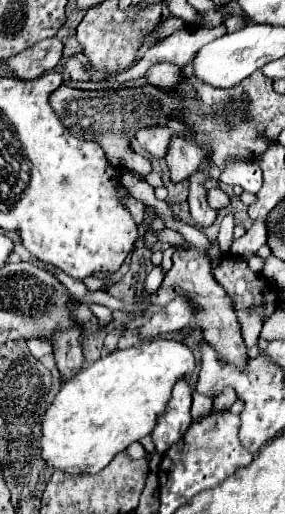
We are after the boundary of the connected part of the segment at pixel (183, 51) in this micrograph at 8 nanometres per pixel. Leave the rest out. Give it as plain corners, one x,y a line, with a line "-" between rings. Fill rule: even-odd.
224,25
214,27
214,29
204,29
202,27
202,29
192,29
192,31
188,31
188,29
180,31
178,29
170,37
160,39
150,49
148,49
147,44
142,45
134,65
128,71
124,71
124,73
120,73
120,75
116,75
112,79
116,79
116,81
130,81
130,79
144,77
146,71
152,65
156,65
156,63
172,63
172,65
182,67
182,65
186,65
186,63
190,63
194,59
196,51
200,47
204,47
206,43
210,43
212,39
216,39
216,37
220,37
224,33
226,33

